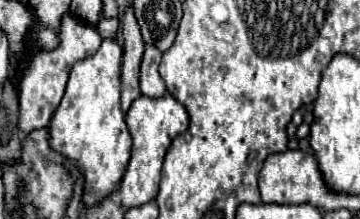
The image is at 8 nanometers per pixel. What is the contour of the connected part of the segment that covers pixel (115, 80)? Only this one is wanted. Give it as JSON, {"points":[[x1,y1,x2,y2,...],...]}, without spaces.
{"points":[[104,38,98,52,72,66,66,94,50,122,52,150,70,158,86,176,86,202,98,202,102,194,118,190,122,170,130,158,130,132,120,110,122,46,116,38]]}

